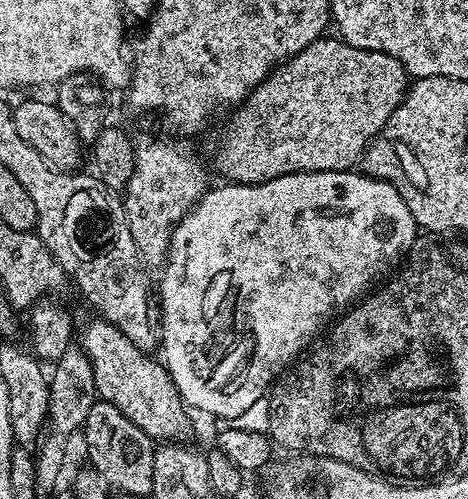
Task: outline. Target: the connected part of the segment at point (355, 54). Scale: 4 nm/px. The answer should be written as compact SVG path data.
M335 36L318 38L309 48L276 66L267 79L252 90L246 102L230 115L227 135L215 154L215 166L227 177L224 179L228 183L240 186L256 186L286 174L355 170L371 141L403 103L408 85L409 75L401 60L393 60L393 56L385 52L353 48Z

